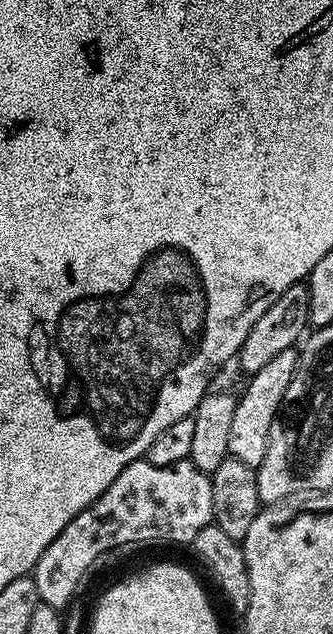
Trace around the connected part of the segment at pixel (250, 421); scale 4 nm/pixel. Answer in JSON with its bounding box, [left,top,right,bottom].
[229,348,299,469]

